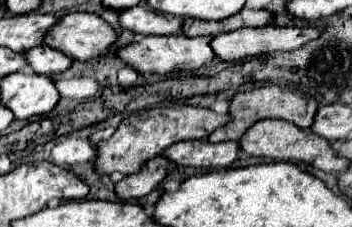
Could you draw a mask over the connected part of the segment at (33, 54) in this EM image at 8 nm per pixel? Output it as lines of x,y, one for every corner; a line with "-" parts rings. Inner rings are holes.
35,46
35,48
27,50
23,56
25,56
27,64
33,68
33,72
43,74
43,76
61,74
73,64
71,58
67,58
65,54
61,54
57,50
51,50
47,46

